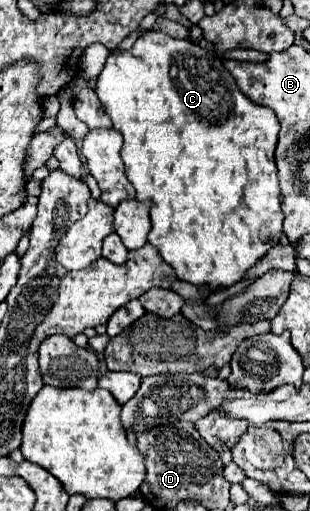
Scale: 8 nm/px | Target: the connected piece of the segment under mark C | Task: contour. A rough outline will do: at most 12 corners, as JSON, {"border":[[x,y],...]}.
{"border":[[149,30],[95,88],[147,242],[239,282],[281,238],[279,120]]}

